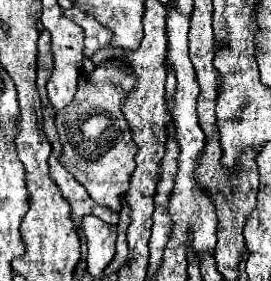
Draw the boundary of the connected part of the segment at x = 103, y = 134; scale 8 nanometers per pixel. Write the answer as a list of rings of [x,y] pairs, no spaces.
[[[101,61],[93,73],[81,73],[79,81],[77,81],[77,93],[75,99],[57,113],[55,117],[55,127],[59,133],[59,141],[61,141],[61,165],[87,189],[87,193],[93,197],[95,203],[105,205],[111,211],[121,211],[121,199],[127,195],[129,189],[129,177],[135,171],[135,153],[137,147],[133,145],[133,137],[131,137],[131,129],[121,113],[121,105],[129,93],[129,89],[135,85],[133,75],[129,75],[125,71],[125,65],[121,61]]]

